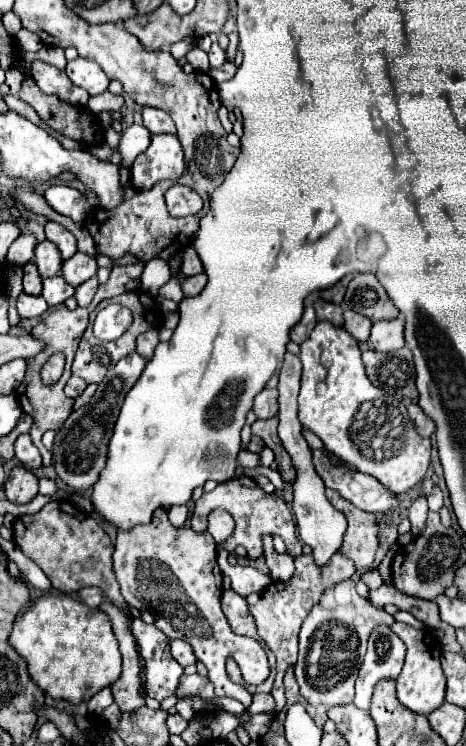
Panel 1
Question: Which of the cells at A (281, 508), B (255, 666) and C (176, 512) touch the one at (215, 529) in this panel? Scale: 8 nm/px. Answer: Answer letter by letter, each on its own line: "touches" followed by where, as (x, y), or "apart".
A: touches (230, 515)
B: touches (213, 538)
C: apart

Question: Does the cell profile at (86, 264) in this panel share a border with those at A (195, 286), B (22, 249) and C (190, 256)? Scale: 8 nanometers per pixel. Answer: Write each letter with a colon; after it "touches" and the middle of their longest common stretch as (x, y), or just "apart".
A: apart
B: apart
C: apart

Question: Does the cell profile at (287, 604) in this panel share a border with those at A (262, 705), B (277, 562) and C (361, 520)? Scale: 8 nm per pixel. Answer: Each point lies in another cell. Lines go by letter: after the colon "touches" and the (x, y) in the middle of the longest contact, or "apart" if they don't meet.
A: touches (274, 702)
B: touches (290, 576)
C: touches (348, 559)

